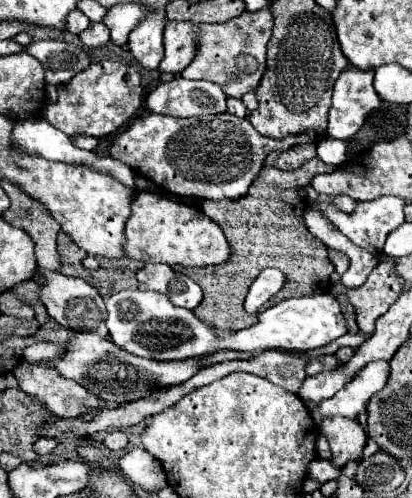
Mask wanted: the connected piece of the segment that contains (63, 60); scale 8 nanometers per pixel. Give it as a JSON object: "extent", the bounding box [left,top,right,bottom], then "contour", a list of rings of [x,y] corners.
{"extent":[25,41,91,85],"contour":[[[35,41],[25,47],[45,69],[45,79],[51,85],[67,83],[79,71],[91,65],[91,51],[73,41]]]}

